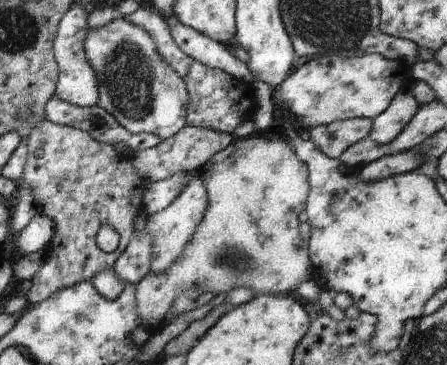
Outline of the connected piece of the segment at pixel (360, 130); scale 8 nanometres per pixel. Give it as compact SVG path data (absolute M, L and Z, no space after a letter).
M356 117L327 125L314 125L309 130L310 140L328 158L338 159L349 146L369 137L372 123L371 118Z

